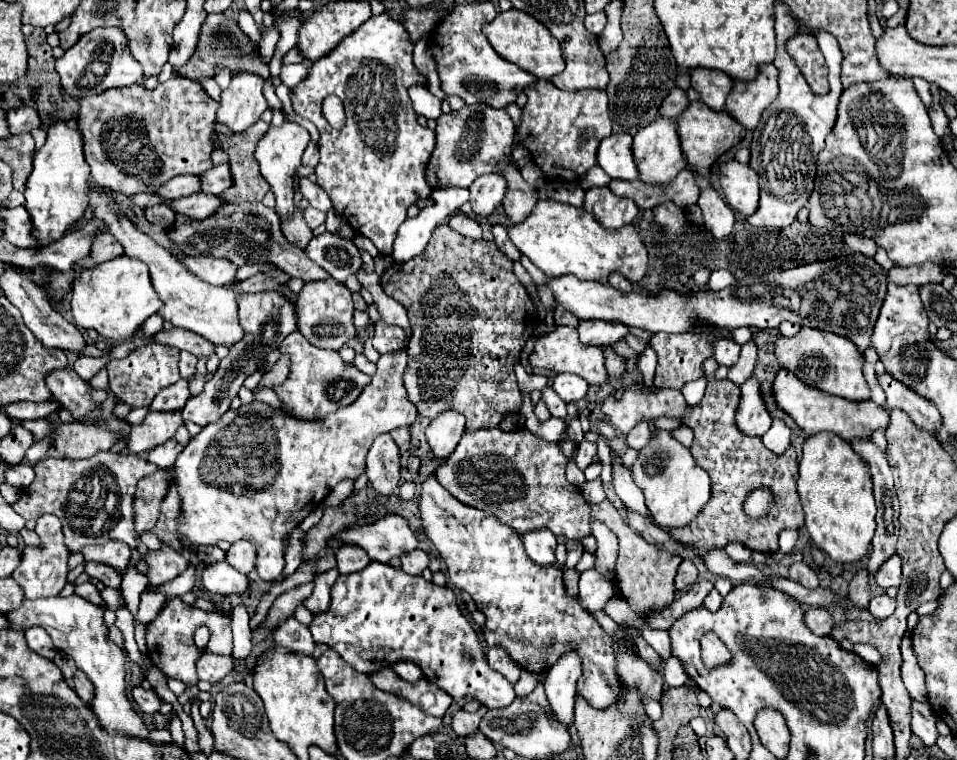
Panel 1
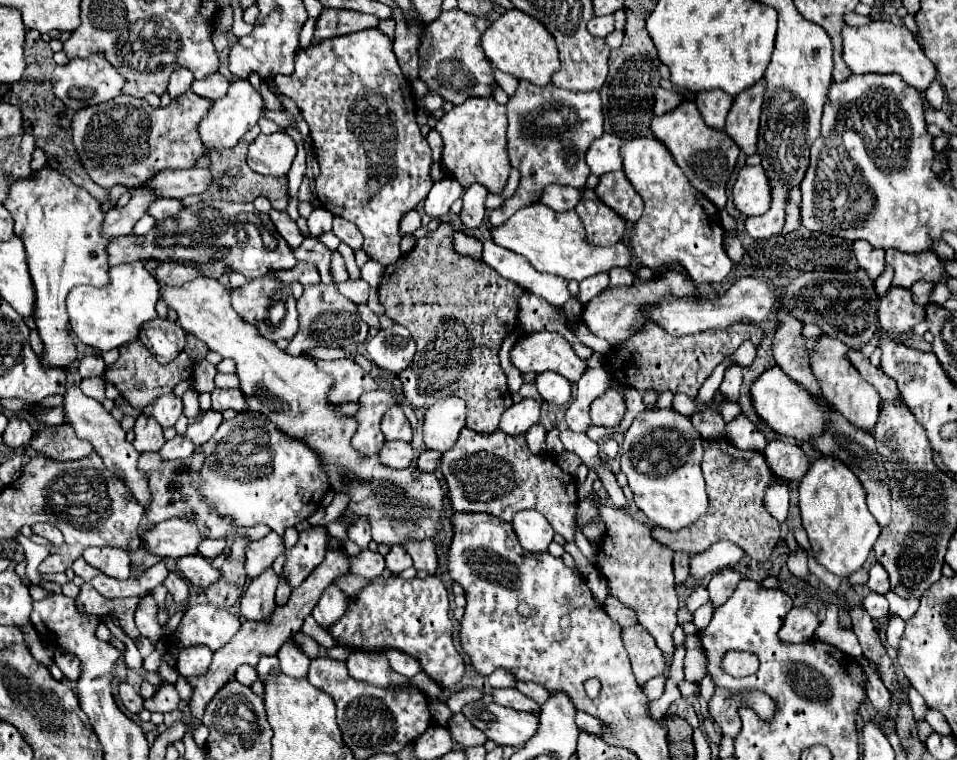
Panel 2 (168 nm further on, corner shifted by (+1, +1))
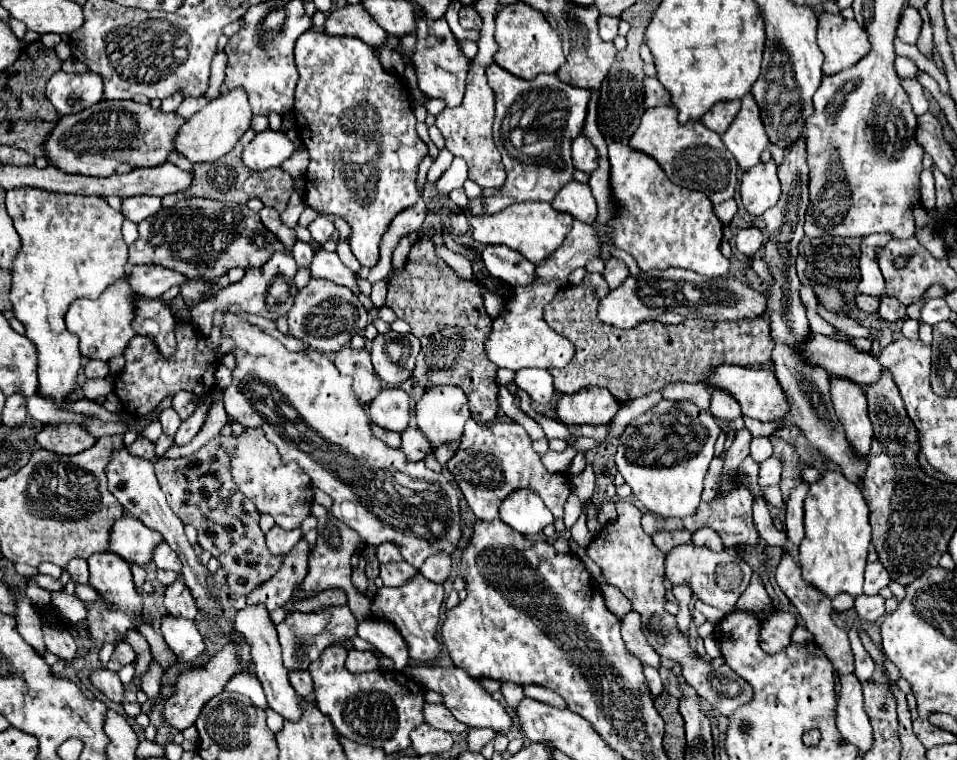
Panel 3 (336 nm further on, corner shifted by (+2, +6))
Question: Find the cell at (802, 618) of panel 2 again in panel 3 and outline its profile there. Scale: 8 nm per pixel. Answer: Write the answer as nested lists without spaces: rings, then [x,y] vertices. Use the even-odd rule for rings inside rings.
[[[774,611],[760,631],[760,647],[766,653],[778,653],[790,645],[792,631],[796,627],[796,617],[788,611]]]

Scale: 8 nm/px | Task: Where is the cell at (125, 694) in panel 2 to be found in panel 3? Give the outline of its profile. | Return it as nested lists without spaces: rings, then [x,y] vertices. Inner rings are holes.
[[[100,669],[100,671],[94,671],[90,675],[90,681],[114,703],[122,703],[124,701],[124,685],[118,677],[118,673],[110,671],[110,669]]]

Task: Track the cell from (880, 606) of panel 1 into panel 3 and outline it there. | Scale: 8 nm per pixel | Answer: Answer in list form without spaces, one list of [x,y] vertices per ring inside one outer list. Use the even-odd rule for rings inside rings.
[[[860,595],[856,597],[856,603],[854,603],[856,611],[860,617],[868,619],[868,621],[876,621],[884,615],[884,599],[880,595]]]

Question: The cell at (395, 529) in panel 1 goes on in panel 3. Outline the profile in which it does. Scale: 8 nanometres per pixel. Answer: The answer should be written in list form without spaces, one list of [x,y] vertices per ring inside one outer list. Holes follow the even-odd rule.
[[[438,551],[436,555],[430,555],[422,567],[420,567],[420,573],[434,581],[434,583],[444,583],[450,575],[450,555],[444,553],[444,551]]]

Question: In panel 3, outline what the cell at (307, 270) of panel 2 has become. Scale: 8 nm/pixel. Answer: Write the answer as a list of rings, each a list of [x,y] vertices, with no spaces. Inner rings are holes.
[[[320,247],[310,263],[310,273],[314,279],[328,279],[332,283],[350,287],[354,293],[360,293],[356,285],[356,275],[340,261],[336,251],[326,251]]]

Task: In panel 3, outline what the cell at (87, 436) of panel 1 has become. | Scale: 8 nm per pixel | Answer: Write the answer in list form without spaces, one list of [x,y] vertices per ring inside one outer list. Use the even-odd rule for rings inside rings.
[[[48,425],[36,435],[36,441],[42,449],[54,451],[60,455],[74,455],[84,449],[90,449],[96,439],[82,425],[62,425],[56,427],[52,437],[48,437]]]

